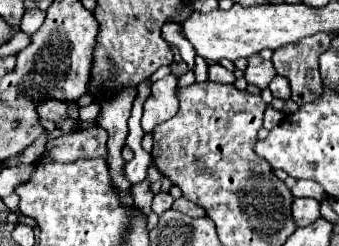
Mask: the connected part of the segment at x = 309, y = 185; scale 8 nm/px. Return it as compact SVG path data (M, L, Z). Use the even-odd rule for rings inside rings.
M301 179L291 188L294 197L308 197L322 201L322 187L313 180Z

